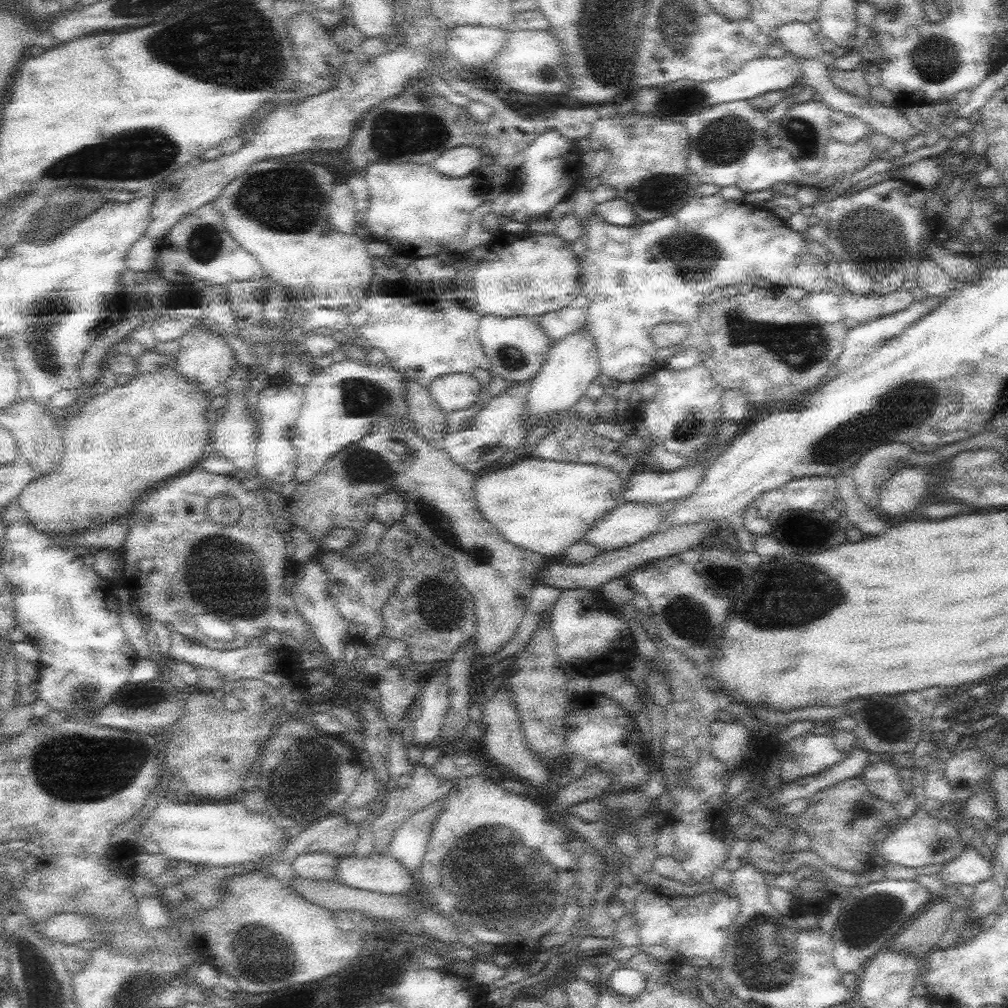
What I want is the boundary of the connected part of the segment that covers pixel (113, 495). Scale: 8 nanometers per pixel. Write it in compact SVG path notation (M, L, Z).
M163 366L155 372L136 374L130 384L118 385L111 389L101 388L98 391L89 395L89 400L81 406L82 408L78 416L74 416L68 426L64 428L64 456L58 468L54 468L54 472L46 474L46 476L39 476L29 486L24 488L24 491L16 498L21 504L21 508L26 512L29 523L32 524L38 531L45 532L48 536L50 534L57 534L58 536L74 536L79 532L88 531L90 527L100 523L108 523L111 521L125 520L132 516L136 502L146 494L150 488L155 488L157 485L167 479L174 478L178 474L190 471L194 466L204 459L204 452L207 444L212 443L212 425L206 419L206 412L210 411L209 403L213 398L208 395L209 391L203 392L197 388L195 384L189 384L185 376L177 369L177 366Z

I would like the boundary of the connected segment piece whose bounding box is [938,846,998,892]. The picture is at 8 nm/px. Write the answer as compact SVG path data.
M972 846L954 860L951 860L940 873L945 880L947 890L951 892L956 888L955 884L970 884L976 886L991 876L996 875L998 866L994 861L988 860Z

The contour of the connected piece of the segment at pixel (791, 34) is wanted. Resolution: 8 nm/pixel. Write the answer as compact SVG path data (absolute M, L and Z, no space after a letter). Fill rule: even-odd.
M794 21L792 24L784 24L776 37L788 53L794 54L796 57L806 59L816 59L824 54L824 48L820 40L804 21Z

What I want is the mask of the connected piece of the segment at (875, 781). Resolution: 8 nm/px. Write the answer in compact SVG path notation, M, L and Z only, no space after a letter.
M873 760L864 769L863 776L868 788L878 798L898 804L908 795L908 786L898 775L899 768L892 761Z

